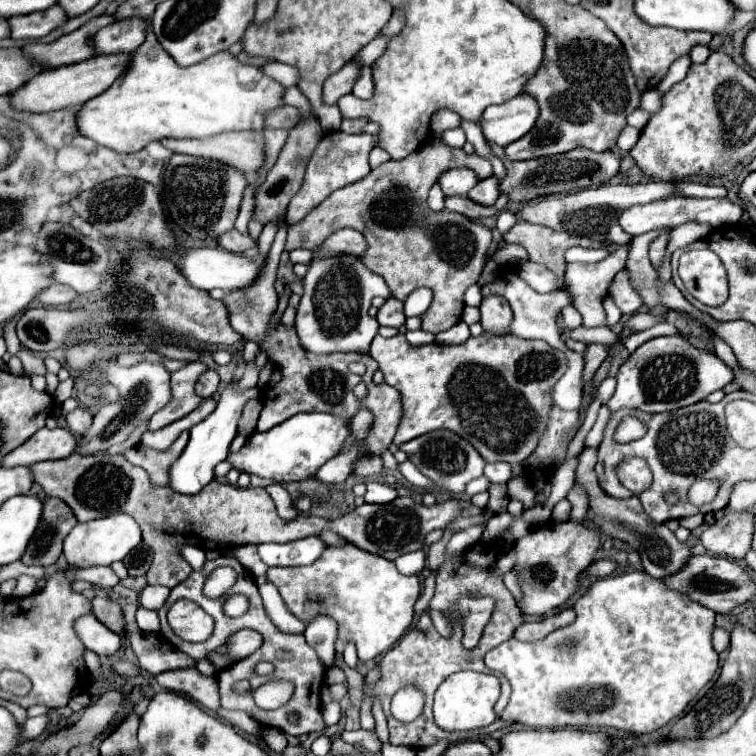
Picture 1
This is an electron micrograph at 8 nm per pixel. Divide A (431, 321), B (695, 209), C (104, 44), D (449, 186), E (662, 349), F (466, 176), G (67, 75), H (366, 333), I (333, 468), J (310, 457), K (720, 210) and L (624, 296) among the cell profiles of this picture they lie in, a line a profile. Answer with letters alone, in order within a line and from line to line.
A
B K
C
D F
E
G
H
I
J
L

